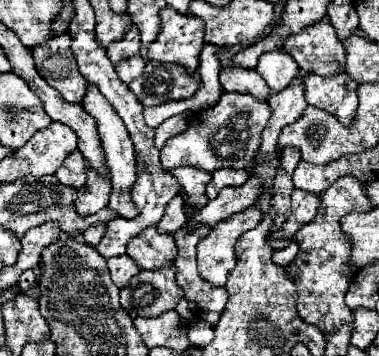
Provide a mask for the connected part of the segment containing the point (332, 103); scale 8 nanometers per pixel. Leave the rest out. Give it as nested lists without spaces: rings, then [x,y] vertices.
[[[305,74],[303,84],[305,98],[311,106],[337,116],[345,126],[355,118],[355,110],[359,104],[357,82],[353,82],[347,74],[339,74],[333,78]]]

